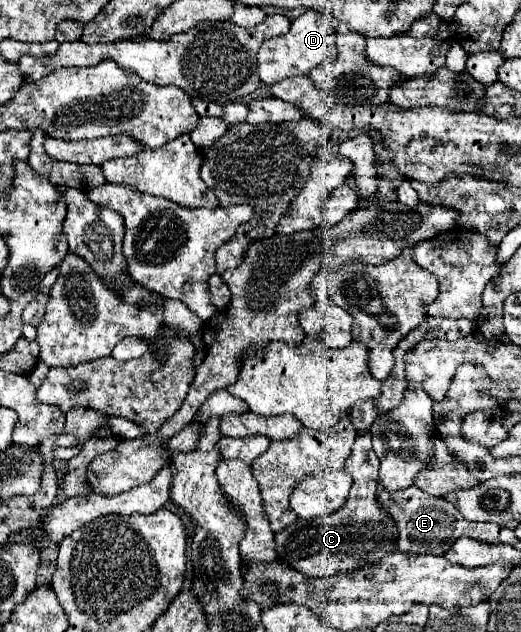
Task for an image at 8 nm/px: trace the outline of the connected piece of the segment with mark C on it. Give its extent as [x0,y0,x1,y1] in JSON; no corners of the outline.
[275,432,397,578]

